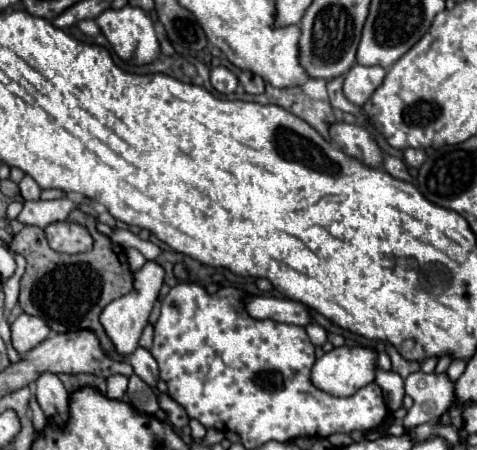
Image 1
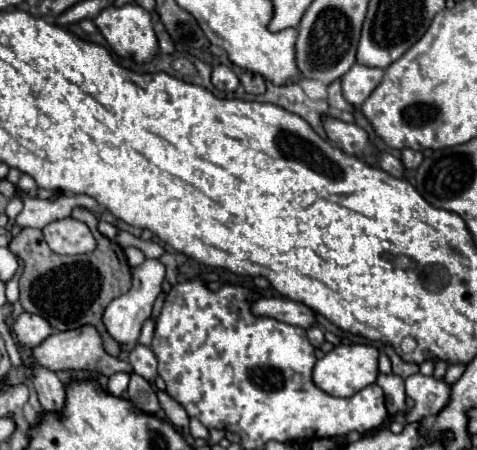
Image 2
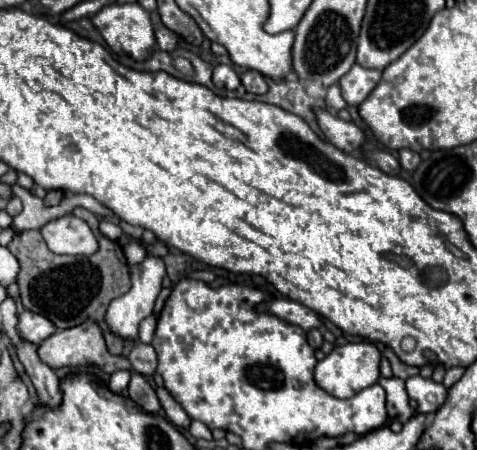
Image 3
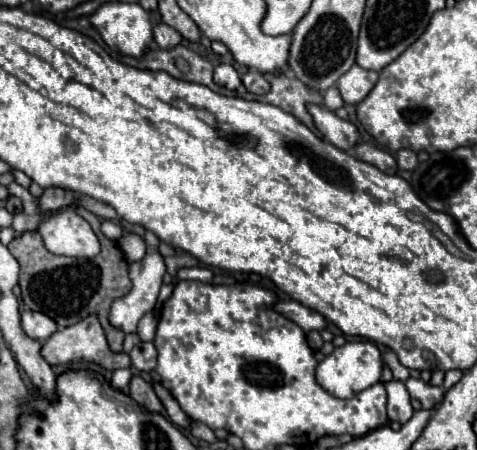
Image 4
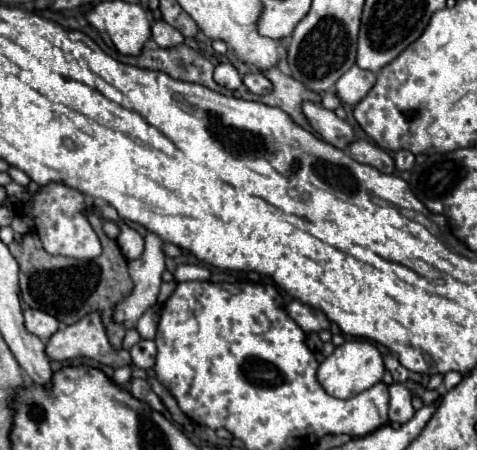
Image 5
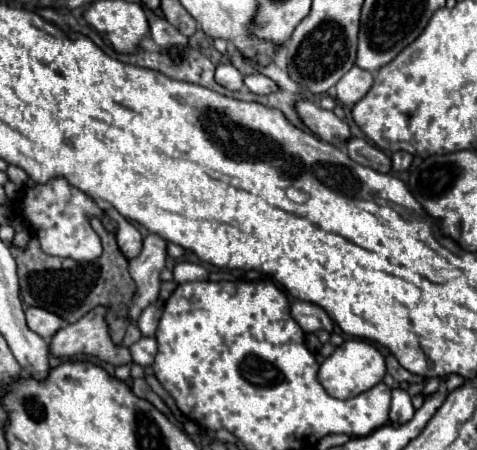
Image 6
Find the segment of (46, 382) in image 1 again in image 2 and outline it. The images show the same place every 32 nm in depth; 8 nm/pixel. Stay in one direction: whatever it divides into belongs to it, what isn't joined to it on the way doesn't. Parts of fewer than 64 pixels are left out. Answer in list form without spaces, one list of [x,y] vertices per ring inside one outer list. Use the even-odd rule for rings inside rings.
[[[34,368],[32,382],[36,388],[38,400],[42,404],[42,410],[50,414],[60,414],[66,404],[66,388],[58,380],[58,376],[44,368]]]

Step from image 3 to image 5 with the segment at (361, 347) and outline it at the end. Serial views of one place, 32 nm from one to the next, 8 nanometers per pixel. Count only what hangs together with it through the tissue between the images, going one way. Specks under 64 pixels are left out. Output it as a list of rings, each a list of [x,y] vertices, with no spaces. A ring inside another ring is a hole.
[[[348,340],[338,346],[318,368],[320,386],[334,398],[350,398],[378,384],[384,374],[384,362],[378,348],[366,340]]]

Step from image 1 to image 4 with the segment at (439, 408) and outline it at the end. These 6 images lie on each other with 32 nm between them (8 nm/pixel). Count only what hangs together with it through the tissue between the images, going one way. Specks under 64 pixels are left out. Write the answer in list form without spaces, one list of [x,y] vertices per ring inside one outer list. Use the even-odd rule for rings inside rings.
[[[408,378],[406,388],[410,396],[422,404],[422,410],[434,410],[444,400],[444,390],[440,386],[424,382],[422,378]]]

